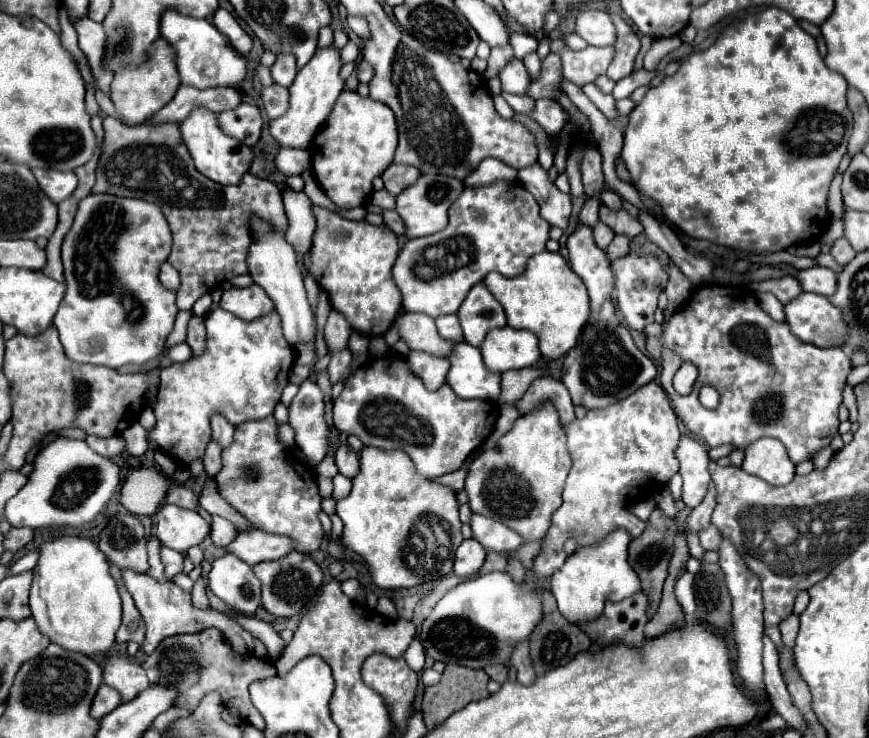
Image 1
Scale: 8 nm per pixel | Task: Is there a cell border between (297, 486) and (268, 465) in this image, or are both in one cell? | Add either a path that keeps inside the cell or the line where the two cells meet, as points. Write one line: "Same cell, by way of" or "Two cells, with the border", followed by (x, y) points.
Same cell, by way of (269, 465)

